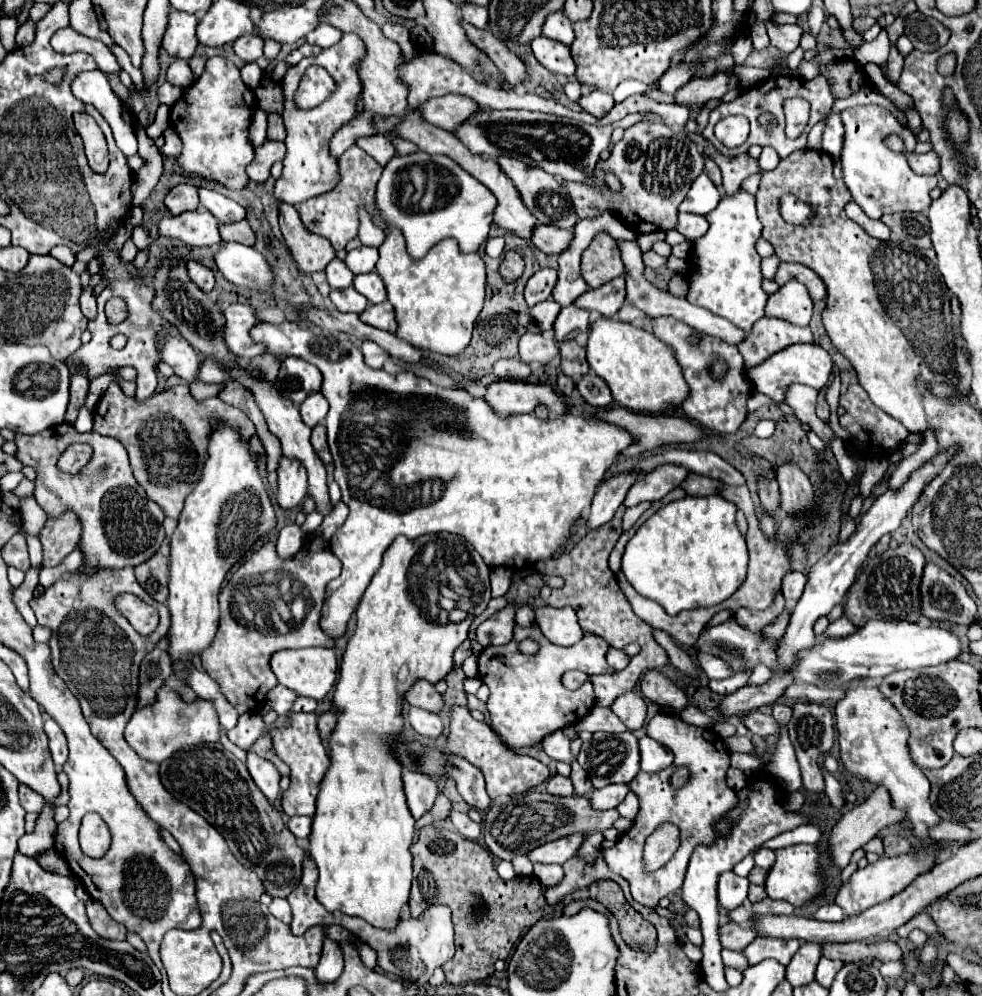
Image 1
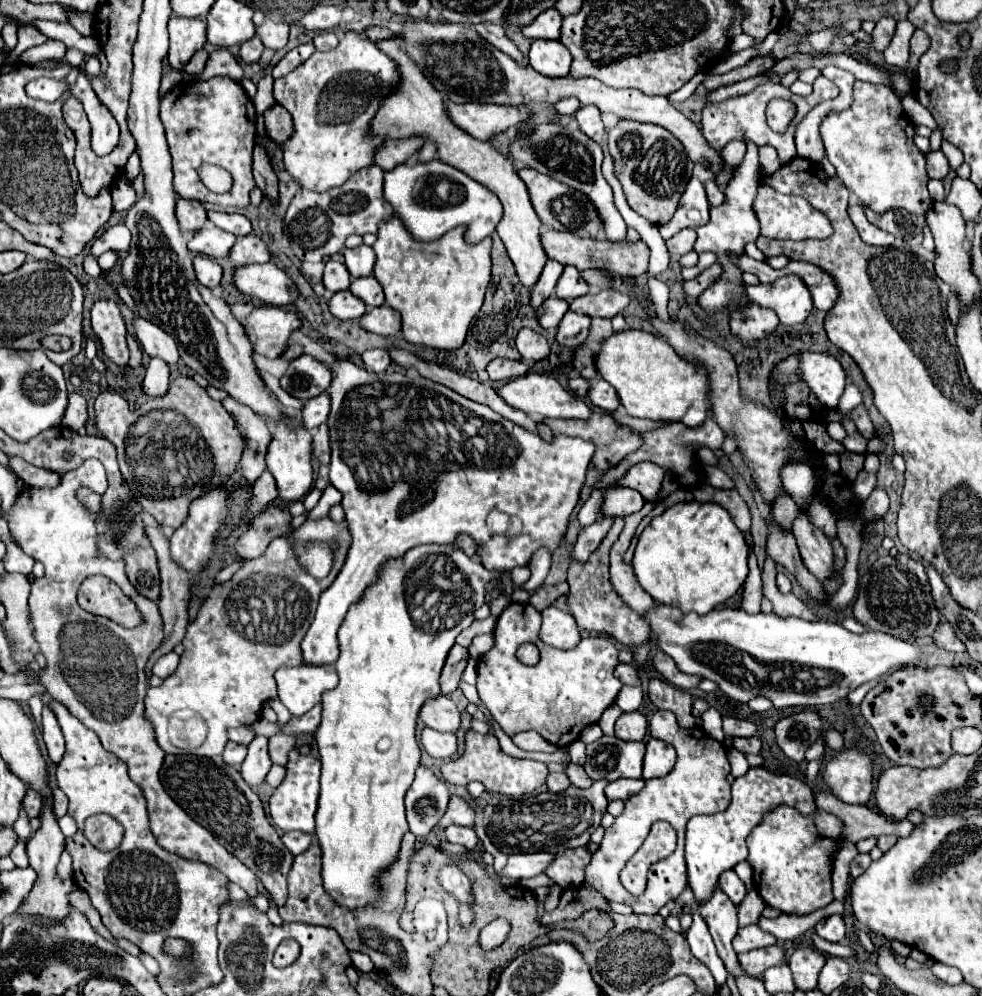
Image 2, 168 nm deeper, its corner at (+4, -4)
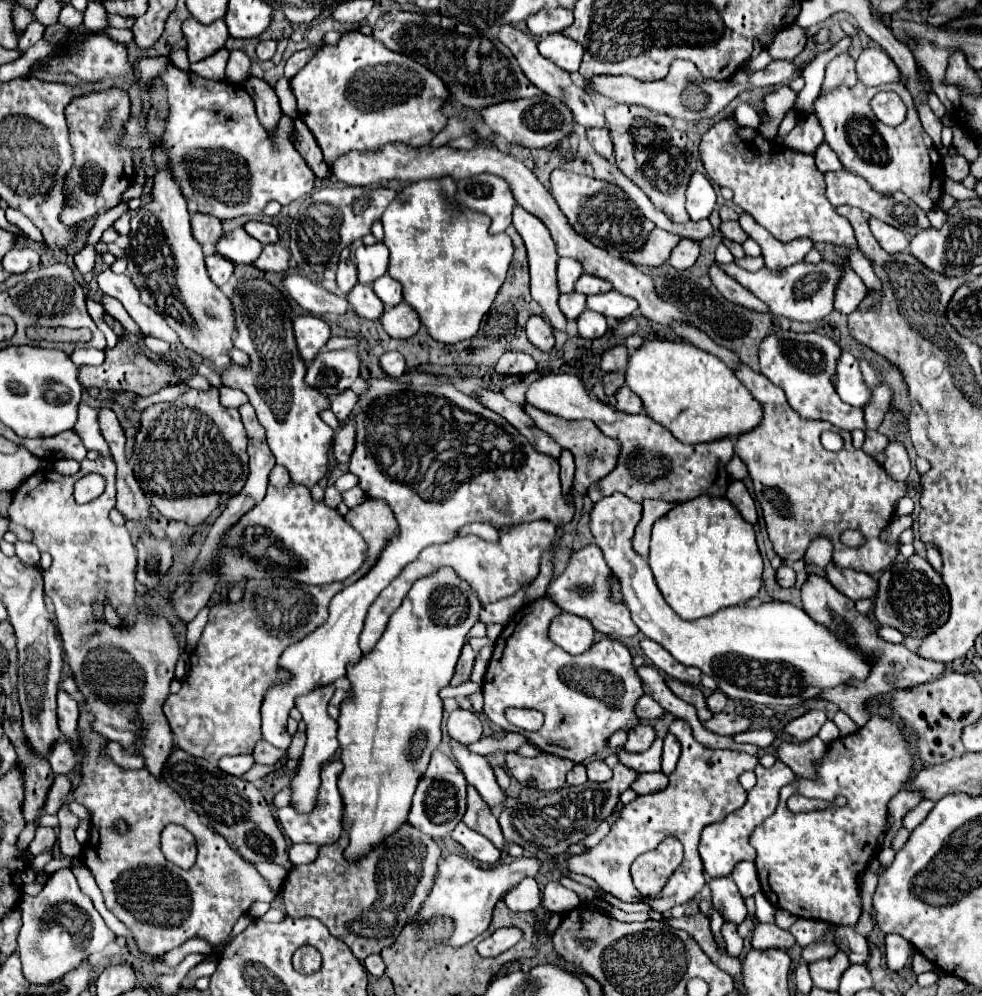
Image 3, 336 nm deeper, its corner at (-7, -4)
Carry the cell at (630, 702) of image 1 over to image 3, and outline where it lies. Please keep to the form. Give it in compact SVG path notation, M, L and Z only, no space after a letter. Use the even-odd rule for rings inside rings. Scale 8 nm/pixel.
M637 724L631 732L629 732L629 738L625 742L625 750L627 752L645 752L655 740L655 730L647 724Z

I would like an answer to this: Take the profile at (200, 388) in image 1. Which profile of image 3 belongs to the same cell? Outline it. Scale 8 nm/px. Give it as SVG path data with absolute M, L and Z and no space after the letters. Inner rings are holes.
M221 386L221 388L219 388L219 394L221 394L221 404L225 404L225 406L239 408L241 404L247 402L247 396L245 396L241 390L235 390L235 388Z

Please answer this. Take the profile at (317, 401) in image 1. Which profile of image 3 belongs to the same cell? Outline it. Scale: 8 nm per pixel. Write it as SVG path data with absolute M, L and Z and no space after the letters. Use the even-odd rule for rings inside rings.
M345 390L345 392L337 394L335 398L331 398L331 410L335 412L339 422L345 422L349 418L349 414L353 412L357 400L359 400L359 396L353 390Z

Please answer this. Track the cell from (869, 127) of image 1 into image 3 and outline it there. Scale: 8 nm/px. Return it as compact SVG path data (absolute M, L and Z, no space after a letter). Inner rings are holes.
M857 82L853 88L841 86L833 92L825 92L825 96L819 96L813 104L813 110L825 132L825 142L831 146L831 150L837 154L837 158L847 170L863 176L877 192L891 194L899 190L907 194L925 212L937 206L937 200L943 194L945 178L941 156L933 140L925 136L925 130L921 128L919 116L913 106L913 98L903 84L865 86ZM881 90L893 90L905 102L907 118L903 124L891 128L875 118L869 102Z

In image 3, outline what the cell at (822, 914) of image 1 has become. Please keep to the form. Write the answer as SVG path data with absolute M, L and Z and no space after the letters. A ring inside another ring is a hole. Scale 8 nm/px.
M851 926L837 928L837 946L849 956L851 964L865 964L871 954L867 938L857 934Z

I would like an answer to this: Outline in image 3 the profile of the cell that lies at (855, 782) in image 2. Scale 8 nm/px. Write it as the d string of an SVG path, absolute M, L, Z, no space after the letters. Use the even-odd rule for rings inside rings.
M873 716L869 724L859 728L855 734L833 740L827 746L827 752L823 754L815 770L817 776L813 780L805 780L803 776L797 776L793 784L781 788L781 800L777 810L767 820L763 820L749 838L751 846L757 850L755 866L767 900L777 910L787 910L797 918L821 920L833 926L855 926L861 916L859 878L869 868L875 854L881 852L879 838L887 826L887 804L899 790L907 788L911 780L911 770L913 770L913 756L909 754L905 734L893 720L885 716ZM793 794L805 798L823 798L823 800L845 796L849 804L845 808L795 814L787 808L787 798Z

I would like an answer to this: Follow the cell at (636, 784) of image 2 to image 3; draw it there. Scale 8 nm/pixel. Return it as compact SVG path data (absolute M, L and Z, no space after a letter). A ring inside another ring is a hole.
M651 772L651 774L639 774L631 790L635 790L637 794L653 794L657 790L667 788L667 784L669 784L669 778L663 772Z

